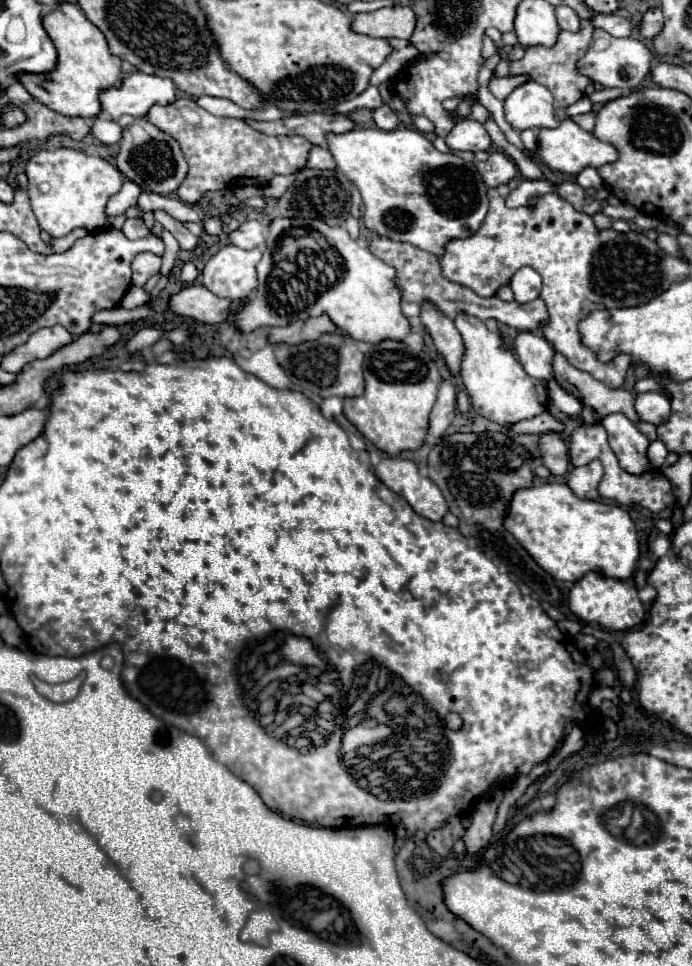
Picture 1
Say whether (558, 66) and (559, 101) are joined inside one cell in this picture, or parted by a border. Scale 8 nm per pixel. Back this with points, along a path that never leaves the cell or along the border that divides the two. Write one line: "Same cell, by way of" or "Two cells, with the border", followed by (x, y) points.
Same cell, by way of (563, 84)

